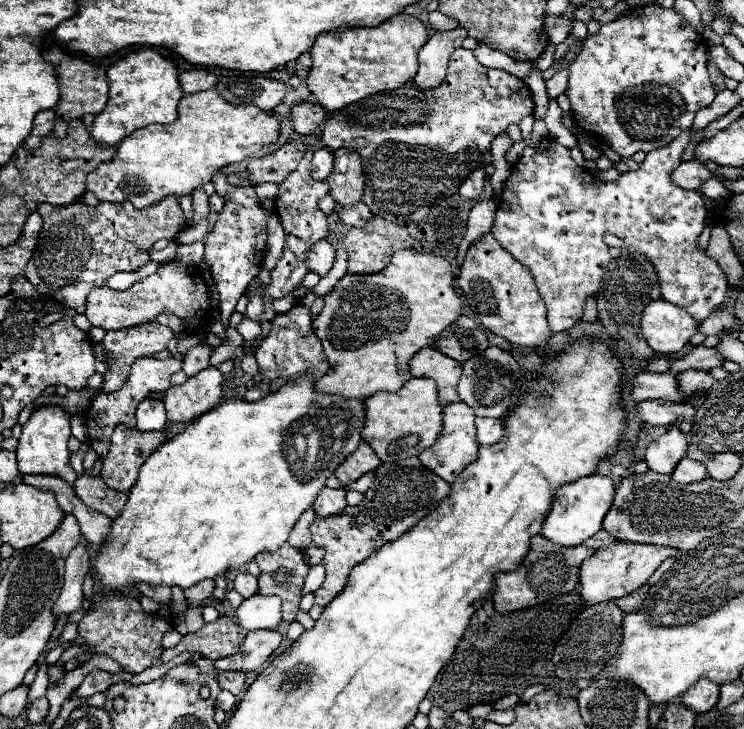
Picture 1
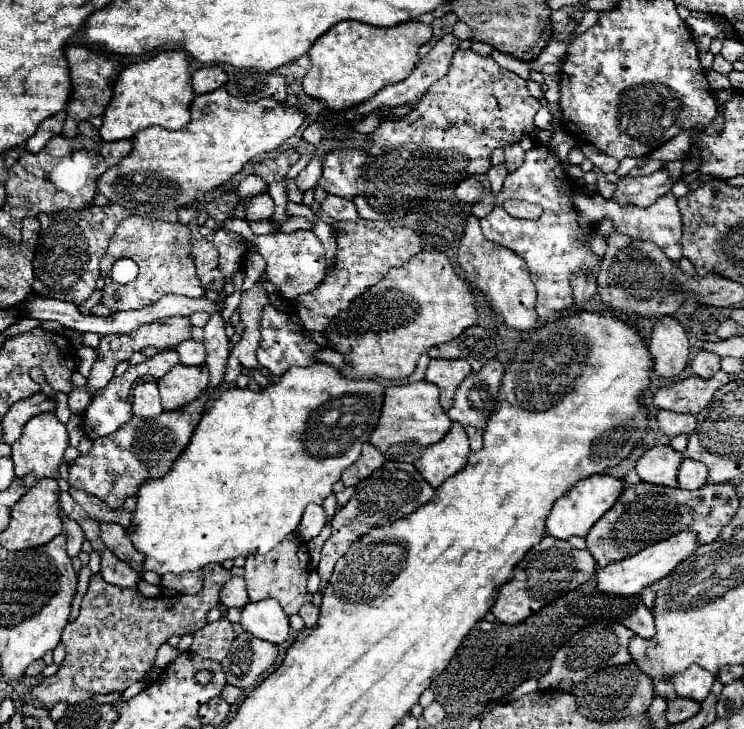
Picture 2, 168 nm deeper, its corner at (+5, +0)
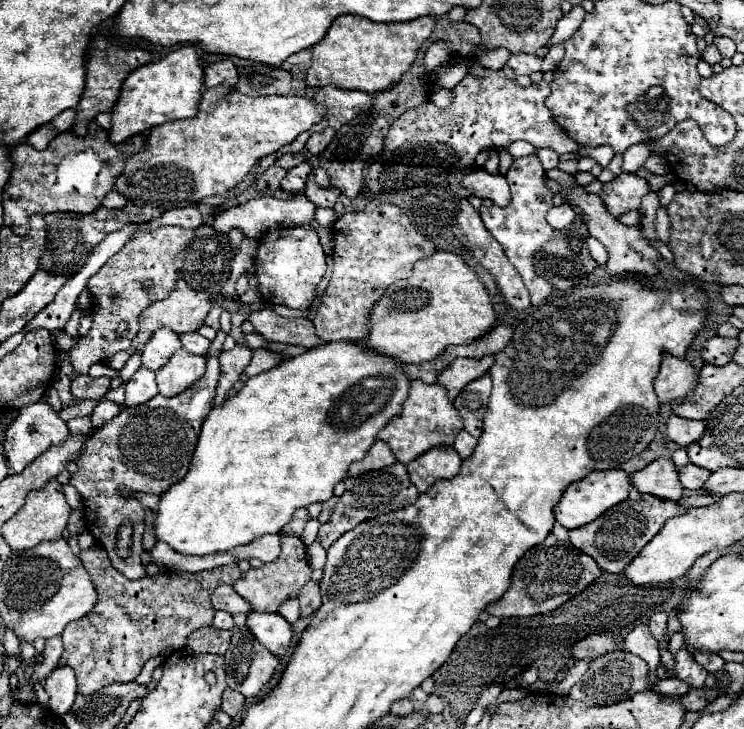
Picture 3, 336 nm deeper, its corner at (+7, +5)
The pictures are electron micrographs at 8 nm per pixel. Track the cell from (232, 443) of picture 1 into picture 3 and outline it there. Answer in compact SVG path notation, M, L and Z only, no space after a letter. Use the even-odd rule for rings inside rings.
M342 340L342 342L330 342L330 344L320 344L316 348L306 350L300 356L294 358L286 358L280 366L262 372L258 376L252 376L246 380L244 388L230 396L226 400L226 404L222 406L214 406L212 412L208 414L206 422L202 424L202 432L200 432L200 442L196 446L194 458L190 462L190 470L184 476L184 480L180 480L178 484L170 486L162 496L160 496L160 504L158 504L158 516L156 516L156 536L158 540L170 544L176 552L180 554L214 554L214 552L224 552L224 550L232 550L240 544L248 544L254 542L256 538L264 536L264 534L278 534L282 530L284 524L288 524L288 520L292 518L296 508L306 508L312 502L326 502L332 496L334 486L346 478L348 466L356 460L362 460L368 452L368 448L374 444L376 434L380 432L380 428L384 428L392 418L400 416L402 412L402 404L408 398L410 392L410 384L412 380L404 374L404 366L402 362L398 362L396 358L378 354L374 348L370 348L364 342L352 342L352 340Z

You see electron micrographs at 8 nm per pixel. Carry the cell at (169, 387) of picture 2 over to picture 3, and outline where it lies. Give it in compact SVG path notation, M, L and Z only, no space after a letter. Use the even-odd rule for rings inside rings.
M184 348L176 350L168 364L156 370L156 382L162 396L176 396L190 388L206 372L206 358L190 354Z

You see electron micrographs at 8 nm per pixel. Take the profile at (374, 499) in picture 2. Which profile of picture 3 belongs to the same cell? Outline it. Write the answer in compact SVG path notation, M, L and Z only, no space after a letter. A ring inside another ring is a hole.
M396 462L384 470L376 470L376 472L366 472L362 476L356 476L356 478L346 478L344 480L344 486L346 486L346 492L344 496L338 500L330 520L326 524L320 526L320 534L318 534L318 540L320 544L328 550L332 542L336 542L342 534L346 534L348 530L352 530L354 526L358 526L360 522L364 520L370 520L382 512L390 512L394 508L404 508L404 506L410 506L416 502L418 498L418 490L412 488L414 484L408 480L408 472L406 472L406 466Z

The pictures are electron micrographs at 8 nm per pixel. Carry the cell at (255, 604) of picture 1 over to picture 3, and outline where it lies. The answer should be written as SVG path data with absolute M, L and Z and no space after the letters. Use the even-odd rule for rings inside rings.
M248 614L248 628L258 638L262 646L266 646L274 656L284 656L292 642L292 628L290 624L274 614Z

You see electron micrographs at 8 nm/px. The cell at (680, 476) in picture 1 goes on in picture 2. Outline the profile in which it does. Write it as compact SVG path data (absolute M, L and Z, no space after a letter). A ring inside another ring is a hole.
M686 457L678 469L678 487L692 491L706 483L708 483L706 465L702 465L702 461L694 461L694 459Z

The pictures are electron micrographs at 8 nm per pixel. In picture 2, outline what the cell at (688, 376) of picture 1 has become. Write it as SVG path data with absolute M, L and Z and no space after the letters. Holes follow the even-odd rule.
M698 351L690 363L690 369L694 375L698 375L702 379L710 379L720 369L720 357L714 353L708 353L708 351Z

